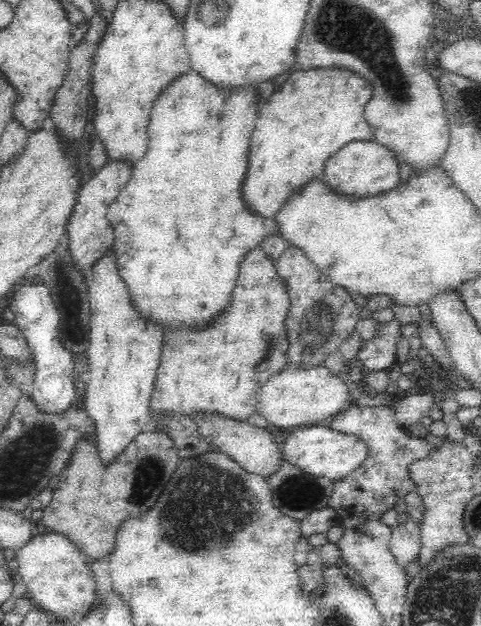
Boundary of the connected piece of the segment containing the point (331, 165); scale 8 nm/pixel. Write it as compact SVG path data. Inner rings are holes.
M353 141L344 144L327 160L323 180L345 195L368 197L389 192L400 184L399 162L396 154L385 145L371 141Z

